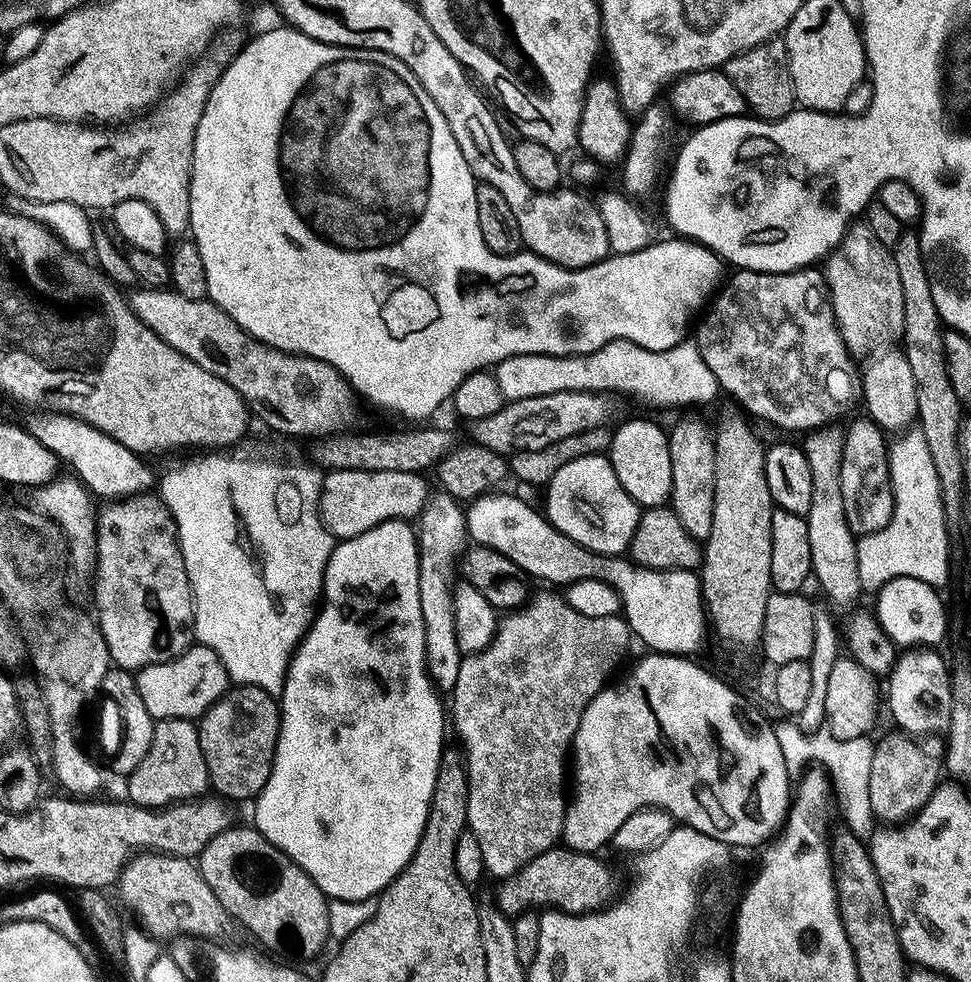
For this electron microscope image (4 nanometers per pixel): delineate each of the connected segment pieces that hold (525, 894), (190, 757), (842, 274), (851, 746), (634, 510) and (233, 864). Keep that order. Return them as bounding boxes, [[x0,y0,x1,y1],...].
[[494,846,622,918],[127,718,209,809],[822,223,903,357],[774,718,876,843],[546,455,642,556],[198,826,330,956]]

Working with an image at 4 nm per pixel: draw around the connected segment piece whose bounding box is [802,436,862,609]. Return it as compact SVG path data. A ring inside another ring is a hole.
M816 436L803 441L802 447L810 462L810 474L814 478L814 498L812 506L815 520L809 523L811 575L820 583L820 588L840 608L851 609L859 596L862 596L858 578L858 558L856 557L857 537L852 534L842 510L840 493L840 466L842 464L843 437Z

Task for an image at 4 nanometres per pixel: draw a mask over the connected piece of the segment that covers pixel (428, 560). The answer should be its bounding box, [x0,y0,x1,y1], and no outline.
[414,490,470,694]

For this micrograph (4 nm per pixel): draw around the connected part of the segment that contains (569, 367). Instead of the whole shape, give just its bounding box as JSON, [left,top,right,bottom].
[494,340,722,408]

